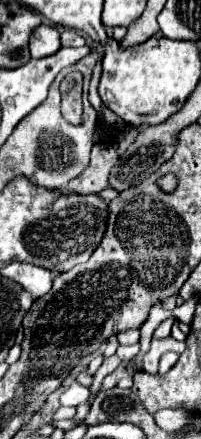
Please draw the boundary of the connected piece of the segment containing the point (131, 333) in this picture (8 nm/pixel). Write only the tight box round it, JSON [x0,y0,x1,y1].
[117,329,140,345]

